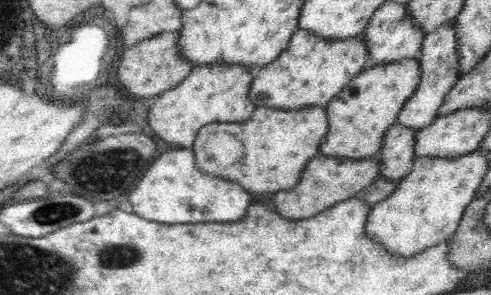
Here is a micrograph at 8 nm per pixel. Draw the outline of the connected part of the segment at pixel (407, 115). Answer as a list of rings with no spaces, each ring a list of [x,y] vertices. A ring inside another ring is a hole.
[[[454,20],[442,25],[437,31],[424,36],[418,62],[420,62],[420,81],[415,92],[404,102],[400,113],[397,115],[397,123],[419,130],[431,123],[438,117],[438,108],[443,104],[444,96],[452,89],[452,86],[462,77],[458,69],[458,56],[456,56],[456,30]]]

